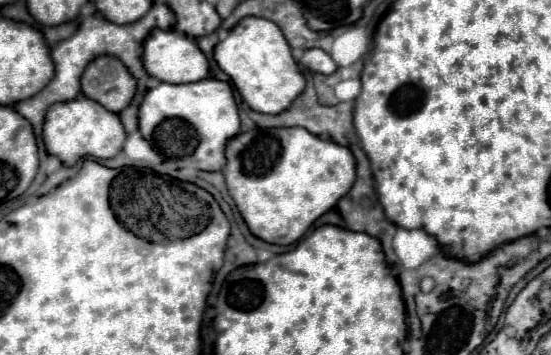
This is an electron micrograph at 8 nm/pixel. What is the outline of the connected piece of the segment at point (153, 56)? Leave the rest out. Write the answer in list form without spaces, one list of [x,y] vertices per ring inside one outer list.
[[[155,28],[143,46],[143,64],[145,70],[161,80],[161,82],[197,82],[209,76],[209,60],[199,50],[197,42],[189,38],[187,34],[181,34],[177,30],[159,30]]]

